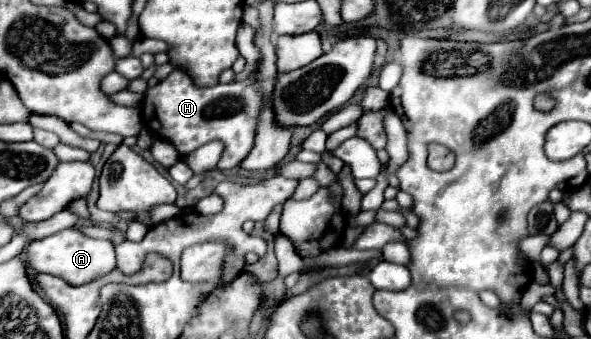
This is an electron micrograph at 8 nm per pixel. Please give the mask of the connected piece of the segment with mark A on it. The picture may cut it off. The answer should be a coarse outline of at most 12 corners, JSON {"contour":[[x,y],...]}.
{"contour":[[65,229],[33,241],[27,265],[83,285],[111,273],[111,243]]}

